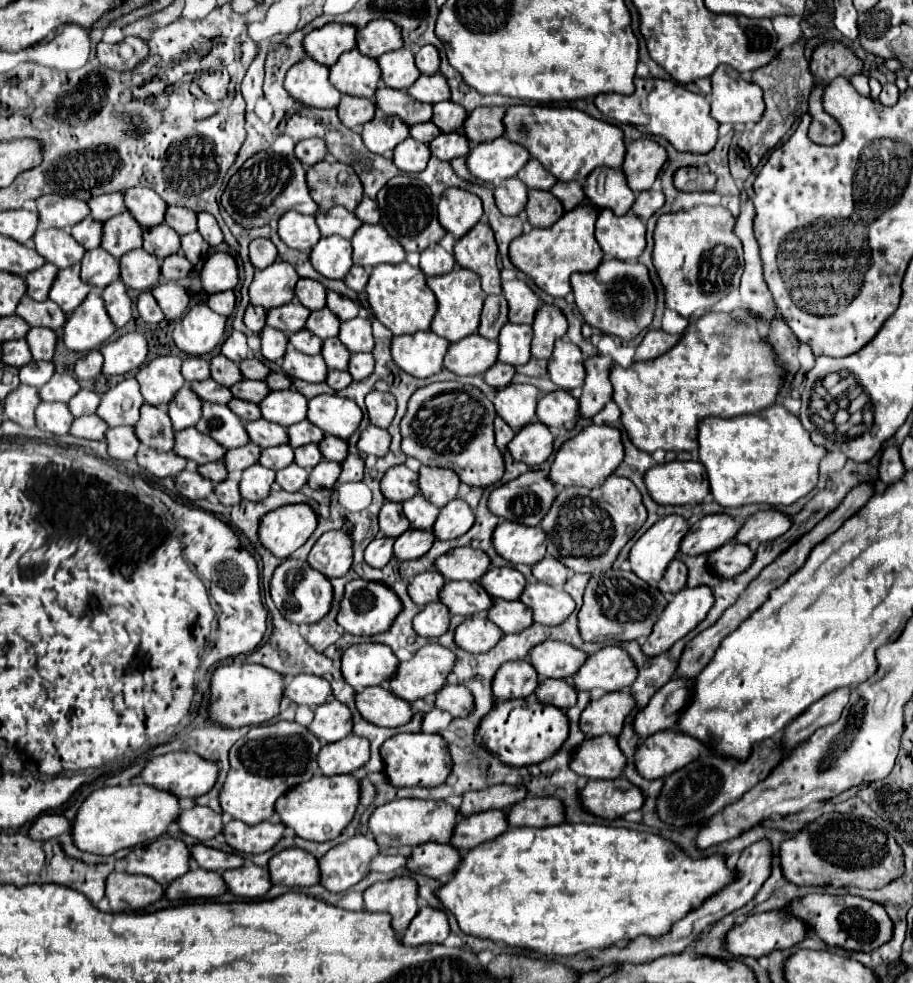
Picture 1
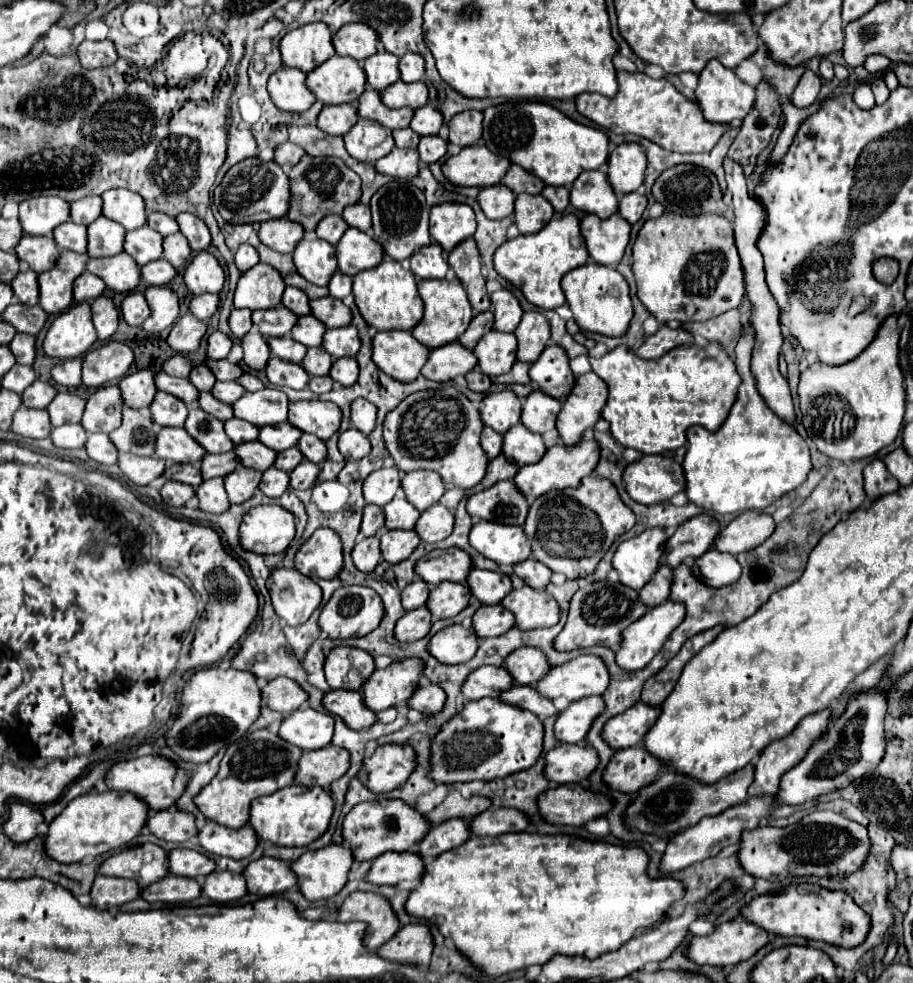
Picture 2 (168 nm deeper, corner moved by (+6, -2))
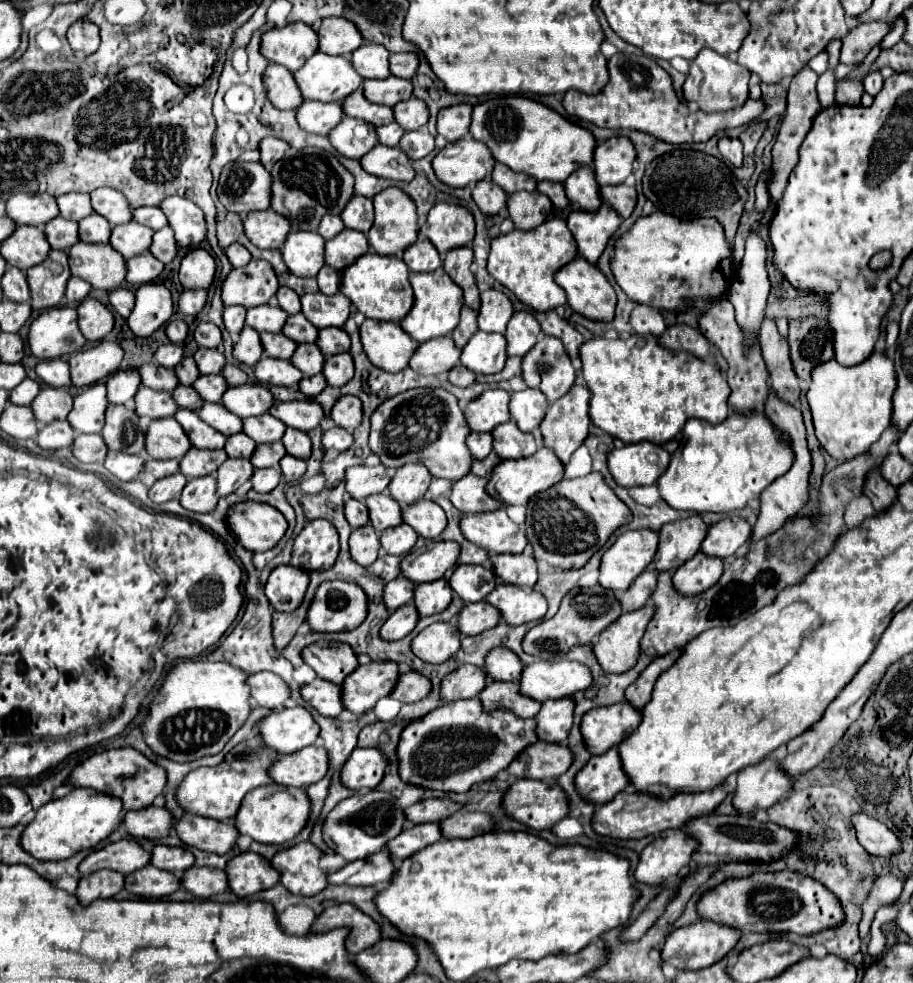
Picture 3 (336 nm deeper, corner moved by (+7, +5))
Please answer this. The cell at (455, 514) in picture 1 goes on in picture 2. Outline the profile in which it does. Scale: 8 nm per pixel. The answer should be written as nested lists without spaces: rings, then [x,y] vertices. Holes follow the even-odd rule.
[[[433,504],[417,520],[415,532],[421,536],[423,542],[441,542],[453,532],[453,524],[455,524],[453,512],[443,504]]]

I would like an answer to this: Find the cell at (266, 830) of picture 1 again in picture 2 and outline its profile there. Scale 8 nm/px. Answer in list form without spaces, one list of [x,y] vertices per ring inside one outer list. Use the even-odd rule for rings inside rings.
[[[207,822],[207,826],[199,830],[199,840],[209,854],[229,856],[235,860],[251,856],[259,842],[257,832],[253,832],[249,824],[239,830],[231,830],[215,822]]]

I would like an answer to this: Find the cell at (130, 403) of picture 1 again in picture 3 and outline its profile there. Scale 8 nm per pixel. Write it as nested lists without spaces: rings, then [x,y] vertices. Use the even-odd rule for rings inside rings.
[[[96,383],[74,397],[74,407],[68,415],[68,423],[76,433],[100,433],[104,427],[106,387]]]

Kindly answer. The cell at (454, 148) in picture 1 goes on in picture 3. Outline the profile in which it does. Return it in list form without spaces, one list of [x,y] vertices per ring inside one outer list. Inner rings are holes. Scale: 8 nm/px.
[[[408,131],[402,135],[398,145],[410,161],[426,157],[434,149],[434,137],[428,131]]]

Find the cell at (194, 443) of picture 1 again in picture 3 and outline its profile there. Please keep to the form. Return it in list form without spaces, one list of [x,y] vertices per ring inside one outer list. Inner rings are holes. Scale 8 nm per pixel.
[[[174,417],[156,419],[146,431],[146,453],[152,459],[180,459],[190,449],[188,437]]]

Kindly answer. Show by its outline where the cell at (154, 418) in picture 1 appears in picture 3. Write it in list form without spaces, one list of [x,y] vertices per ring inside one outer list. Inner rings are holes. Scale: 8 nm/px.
[[[108,405],[102,437],[112,451],[138,455],[144,449],[144,431],[138,427],[138,417],[126,405]]]

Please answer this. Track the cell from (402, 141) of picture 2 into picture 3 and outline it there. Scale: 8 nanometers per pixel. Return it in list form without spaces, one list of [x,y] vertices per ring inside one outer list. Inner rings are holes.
[[[390,123],[390,125],[384,125],[380,129],[376,129],[376,135],[378,135],[378,141],[382,145],[388,145],[388,147],[396,147],[400,137],[404,135],[404,129],[400,129],[400,125],[396,123]]]

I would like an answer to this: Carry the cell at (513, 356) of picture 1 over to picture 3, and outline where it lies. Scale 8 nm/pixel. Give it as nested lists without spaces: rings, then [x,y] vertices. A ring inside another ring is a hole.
[[[476,333],[462,349],[460,363],[474,373],[494,375],[506,361],[506,341],[498,333]]]

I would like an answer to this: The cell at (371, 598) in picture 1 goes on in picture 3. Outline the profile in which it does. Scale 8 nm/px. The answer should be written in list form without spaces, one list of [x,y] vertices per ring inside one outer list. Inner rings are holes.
[[[348,581],[320,583],[308,613],[306,623],[316,633],[338,633],[358,627],[366,617],[364,591]]]

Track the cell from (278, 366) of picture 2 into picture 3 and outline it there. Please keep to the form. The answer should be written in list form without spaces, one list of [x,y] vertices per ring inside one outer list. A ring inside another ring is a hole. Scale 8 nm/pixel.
[[[262,357],[254,367],[254,375],[262,385],[280,387],[294,387],[302,379],[302,373],[290,361],[276,361],[272,357]]]

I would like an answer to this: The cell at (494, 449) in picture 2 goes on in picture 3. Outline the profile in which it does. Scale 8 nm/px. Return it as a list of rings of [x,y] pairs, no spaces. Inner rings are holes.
[[[470,433],[466,445],[474,459],[484,459],[492,451],[492,435],[490,433]]]

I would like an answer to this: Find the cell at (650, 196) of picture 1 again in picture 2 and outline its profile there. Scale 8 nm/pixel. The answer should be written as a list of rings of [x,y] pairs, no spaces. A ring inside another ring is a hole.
[[[631,192],[629,196],[623,196],[619,200],[619,214],[629,222],[629,224],[635,224],[641,216],[643,216],[643,210],[647,206],[647,198],[639,192]]]

